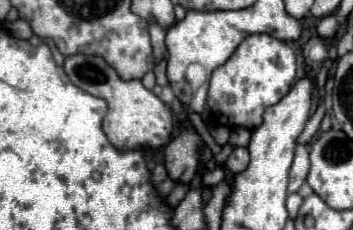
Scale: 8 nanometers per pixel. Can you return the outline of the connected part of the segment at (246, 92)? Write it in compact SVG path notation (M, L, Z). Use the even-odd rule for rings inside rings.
M250 34L234 50L234 54L212 72L208 88L208 106L216 120L224 126L242 126L254 130L262 124L266 106L272 106L290 90L296 78L296 54L294 50L268 34Z

